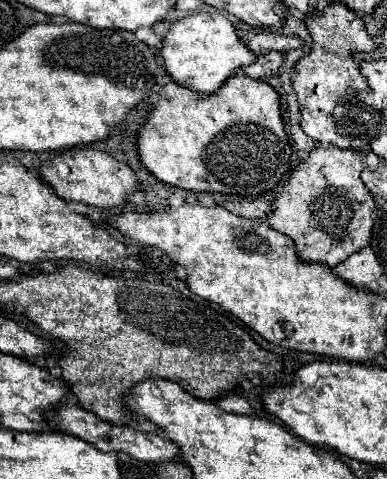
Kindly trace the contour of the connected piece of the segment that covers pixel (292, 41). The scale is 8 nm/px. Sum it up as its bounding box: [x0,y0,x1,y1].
[246,34,304,54]

